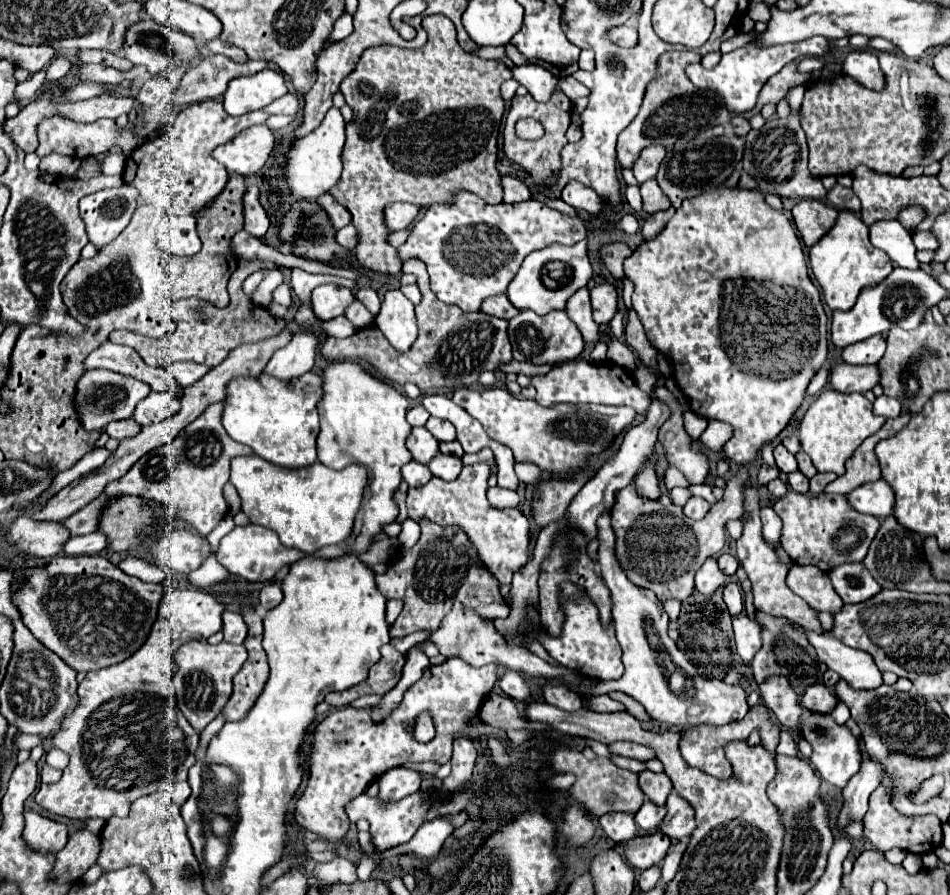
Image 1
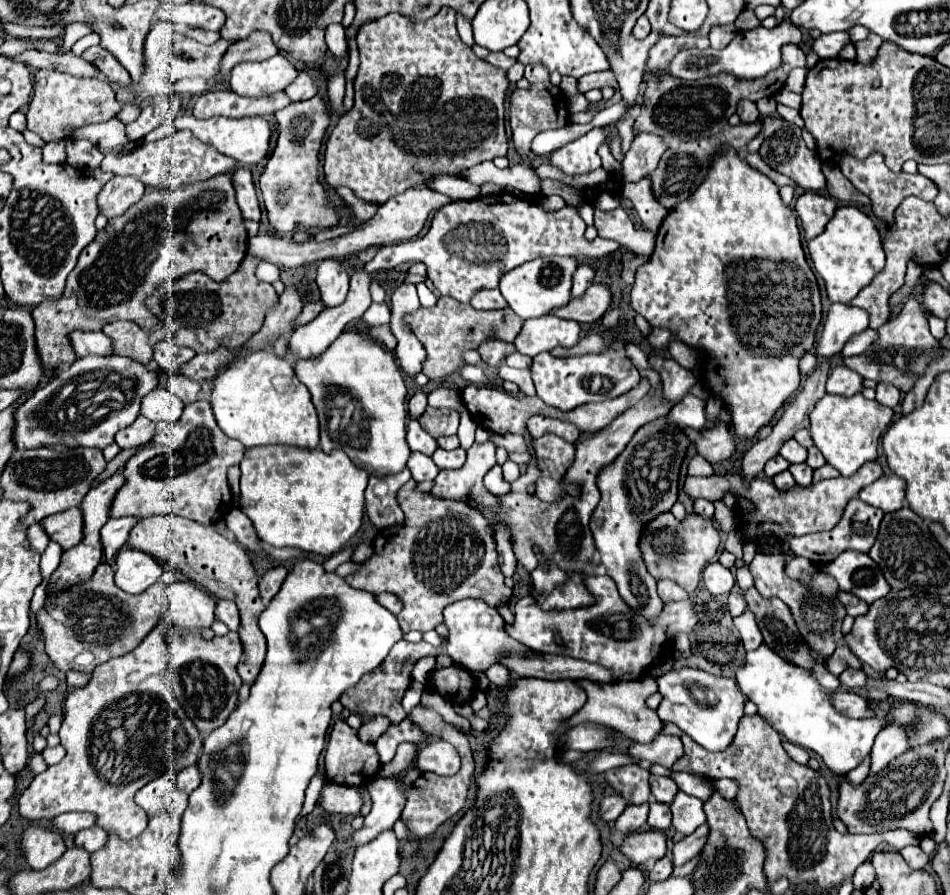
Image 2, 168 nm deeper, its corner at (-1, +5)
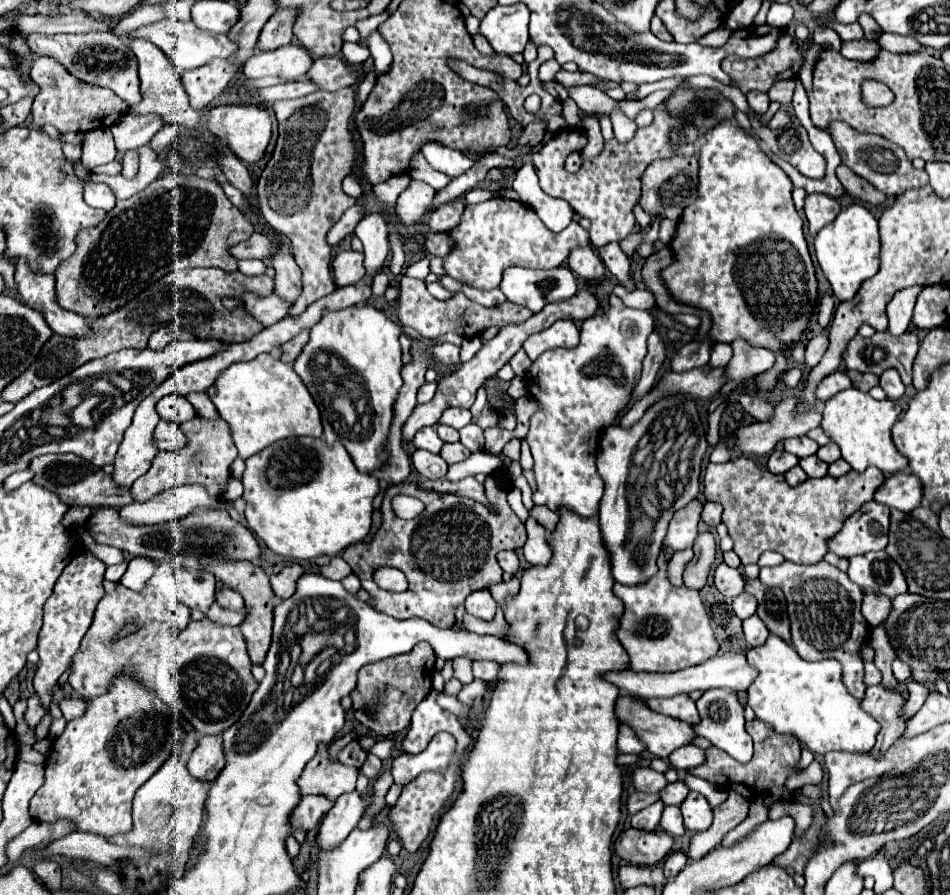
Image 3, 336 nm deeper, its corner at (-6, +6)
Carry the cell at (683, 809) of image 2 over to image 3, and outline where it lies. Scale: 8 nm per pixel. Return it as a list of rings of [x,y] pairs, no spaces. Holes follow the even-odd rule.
[[[690,792],[688,798],[682,802],[684,826],[692,832],[708,830],[712,824],[712,806],[700,792]]]

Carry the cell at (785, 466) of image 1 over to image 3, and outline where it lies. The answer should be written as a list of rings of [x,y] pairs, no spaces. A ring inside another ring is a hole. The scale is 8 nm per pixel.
[[[802,436],[802,438],[788,438],[784,440],[784,448],[792,454],[796,454],[798,458],[804,458],[804,456],[812,456],[818,452],[818,444],[814,440],[810,440],[808,436]]]

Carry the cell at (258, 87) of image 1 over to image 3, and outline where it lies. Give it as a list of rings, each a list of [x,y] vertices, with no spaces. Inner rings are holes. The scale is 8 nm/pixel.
[[[286,44],[284,48],[276,48],[272,52],[256,52],[254,56],[250,56],[244,64],[244,74],[248,78],[296,78],[300,74],[306,74],[312,62],[314,58],[300,44]]]

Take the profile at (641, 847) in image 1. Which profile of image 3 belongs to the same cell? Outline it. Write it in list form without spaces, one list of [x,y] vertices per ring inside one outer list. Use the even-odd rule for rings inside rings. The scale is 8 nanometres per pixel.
[[[624,830],[618,840],[614,842],[616,854],[626,860],[628,864],[638,864],[638,866],[656,866],[662,862],[668,852],[672,850],[672,836],[662,832],[662,830]]]

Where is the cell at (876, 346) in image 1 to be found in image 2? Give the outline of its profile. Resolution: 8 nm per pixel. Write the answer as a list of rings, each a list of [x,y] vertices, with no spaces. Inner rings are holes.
[[[867,329],[863,333],[859,333],[855,339],[847,341],[847,345],[843,347],[843,357],[851,357],[851,355],[859,355],[859,353],[865,353],[865,349],[869,349],[877,339],[877,331],[873,329]]]

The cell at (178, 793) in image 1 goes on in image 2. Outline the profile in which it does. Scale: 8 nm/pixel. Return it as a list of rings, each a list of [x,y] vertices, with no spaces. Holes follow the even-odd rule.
[[[197,765],[183,769],[183,771],[179,773],[179,777],[177,777],[177,787],[179,787],[183,793],[187,793],[187,795],[193,793],[193,791],[199,787],[199,783],[201,783],[201,775],[199,775]]]

